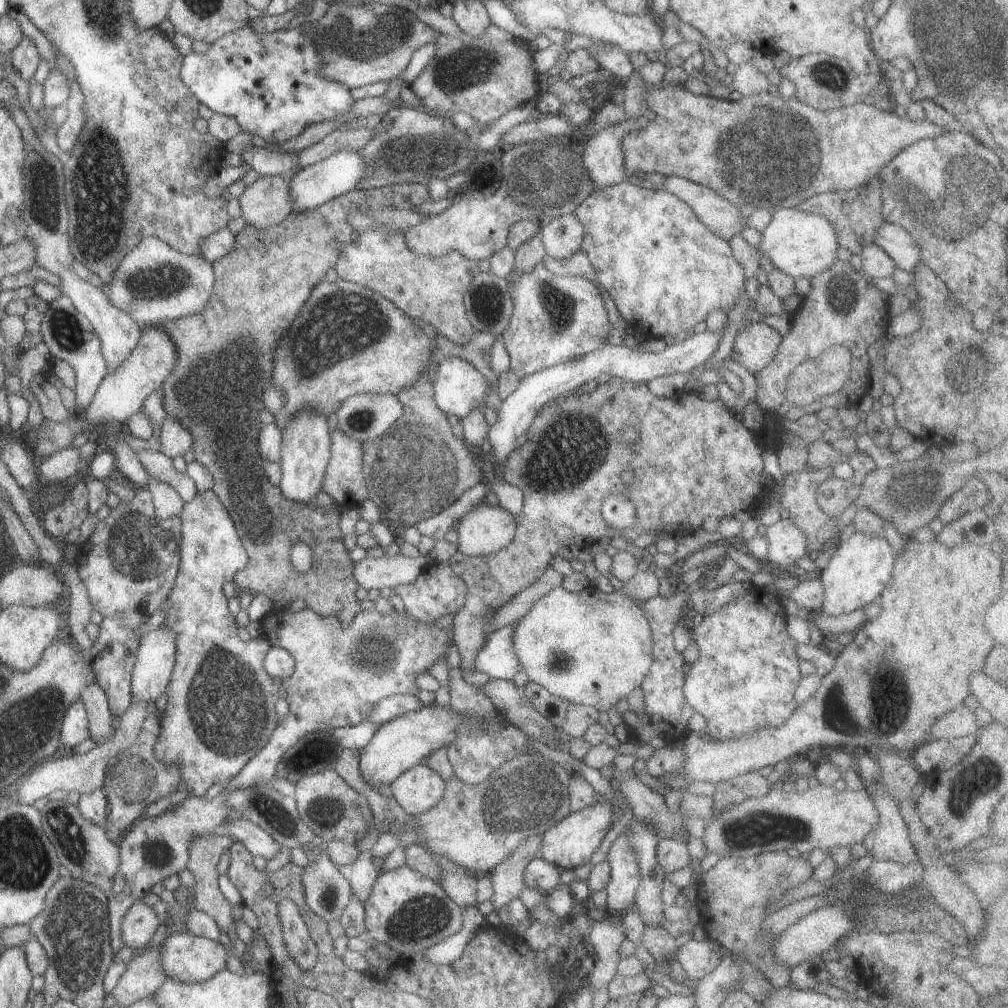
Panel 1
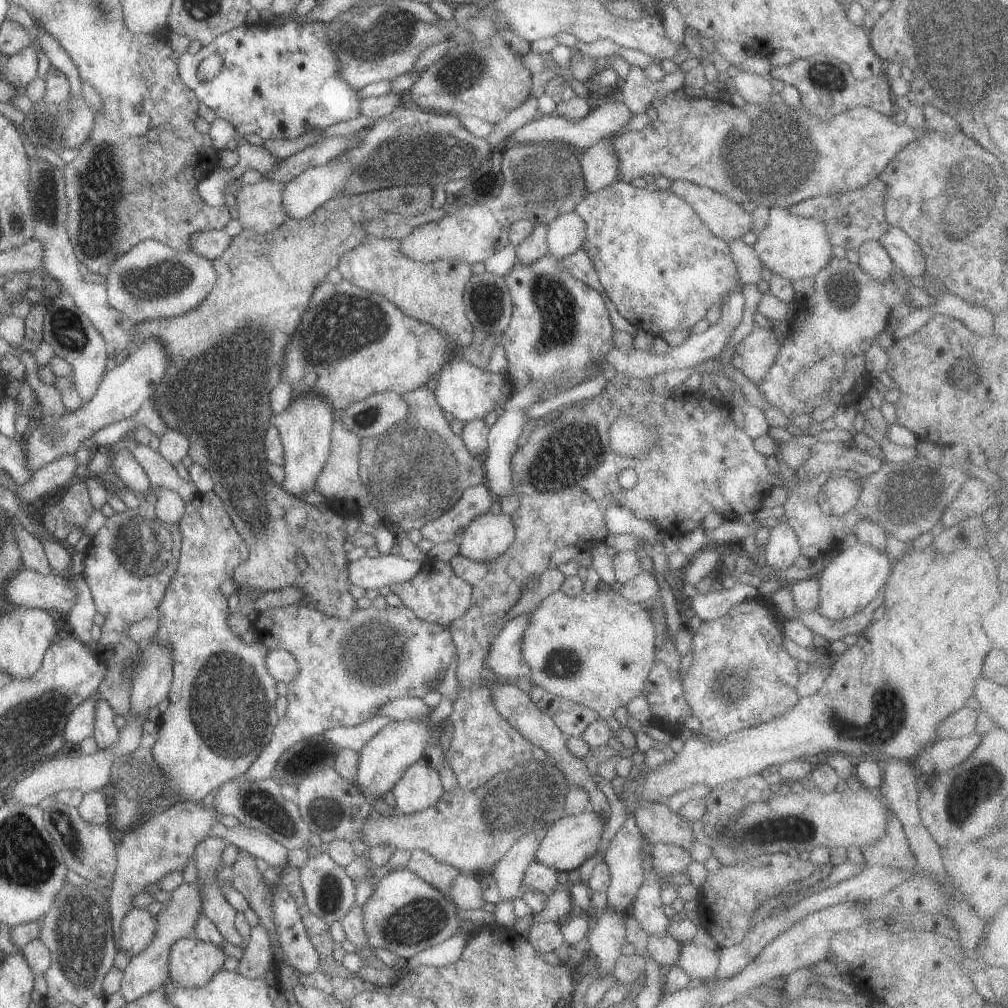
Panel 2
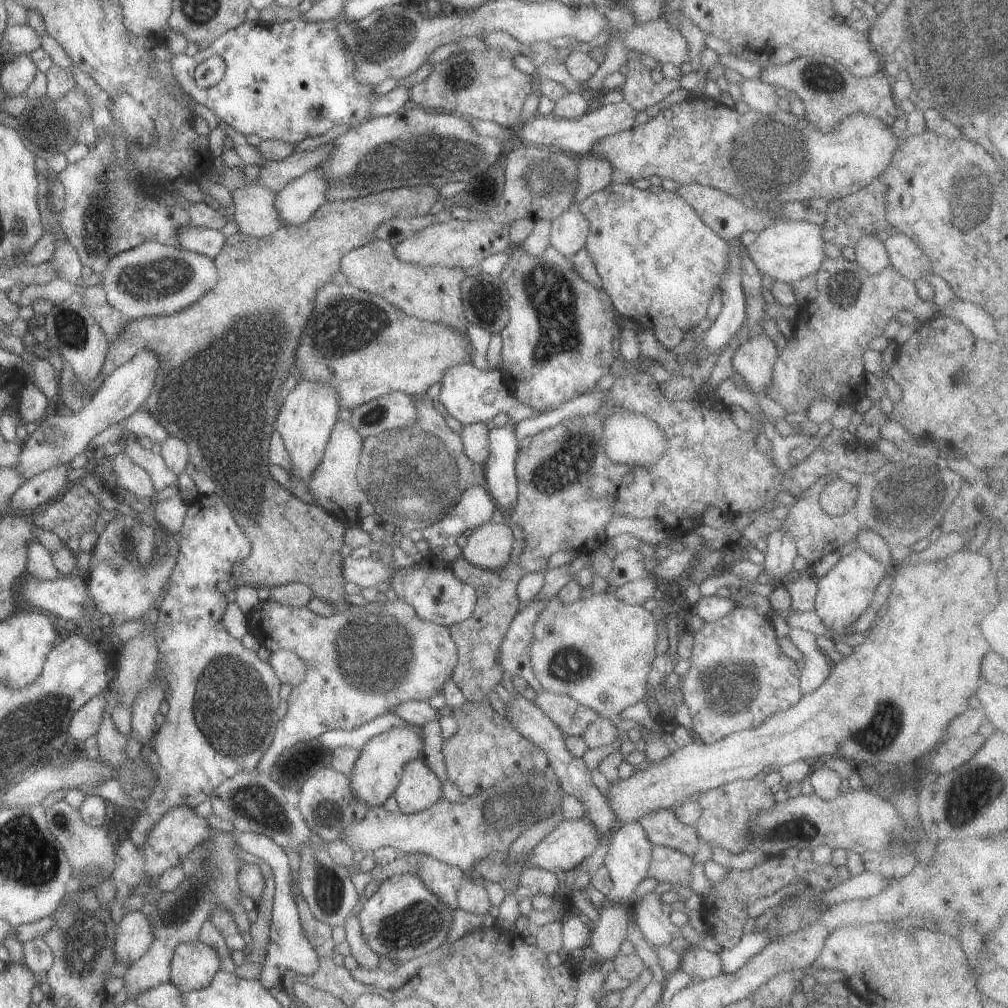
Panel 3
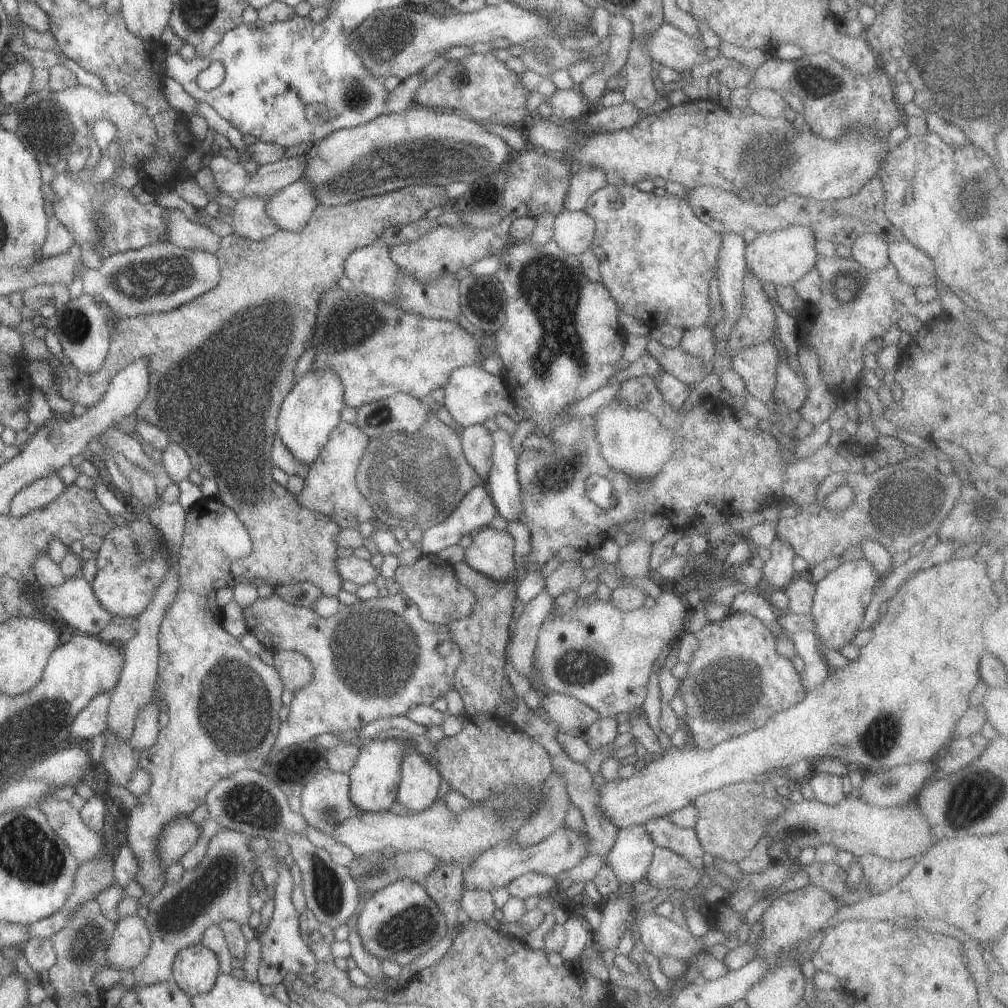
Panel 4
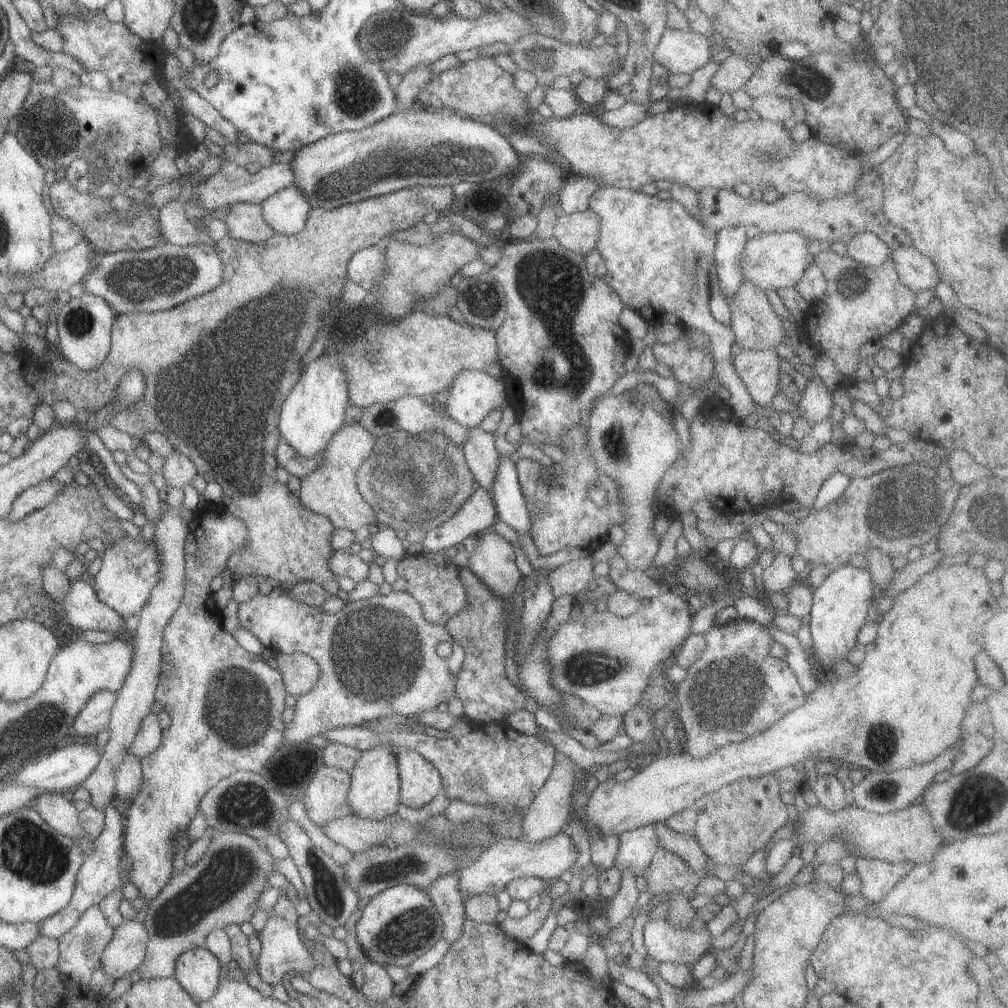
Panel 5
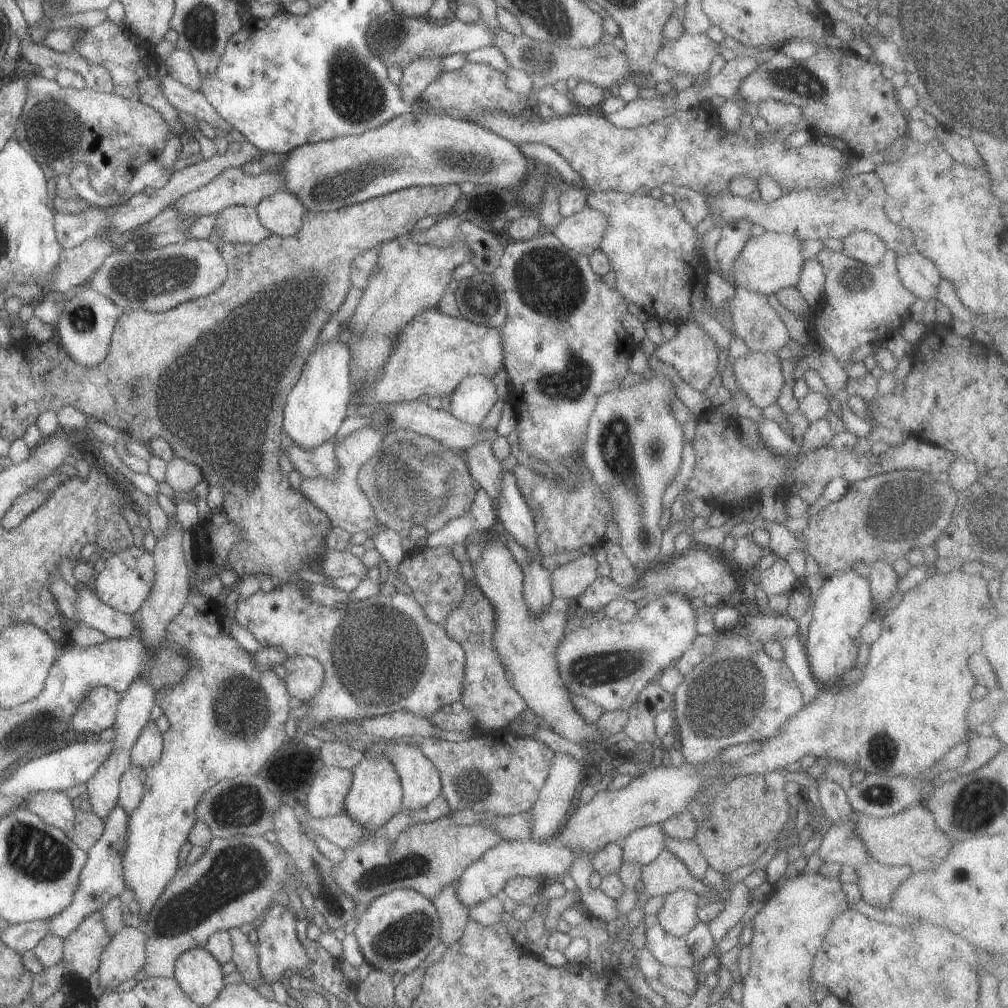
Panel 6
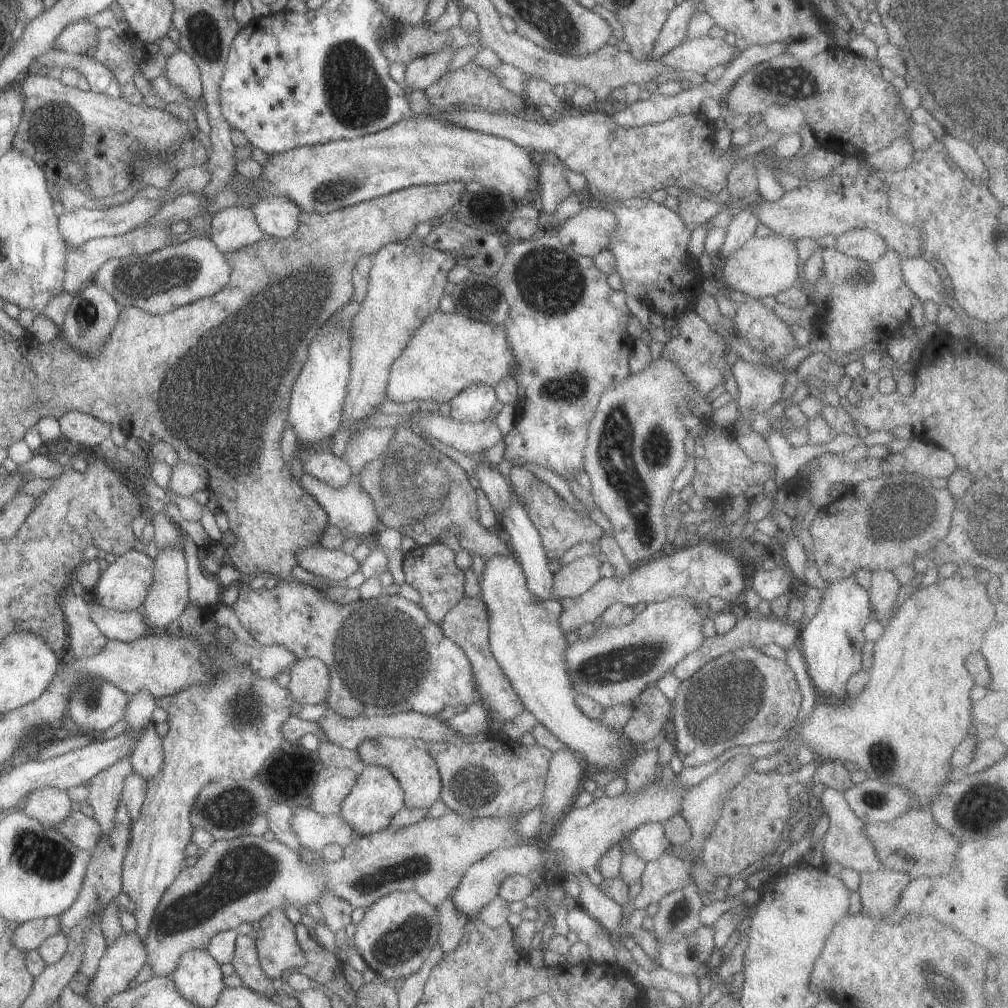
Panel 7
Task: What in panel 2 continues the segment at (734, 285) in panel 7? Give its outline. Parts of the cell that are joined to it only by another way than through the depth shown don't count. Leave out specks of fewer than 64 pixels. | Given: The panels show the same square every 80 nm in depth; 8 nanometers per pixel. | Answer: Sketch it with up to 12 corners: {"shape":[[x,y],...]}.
{"shape":[[769,206],[751,248],[764,272],[813,278],[831,258],[823,223]]}

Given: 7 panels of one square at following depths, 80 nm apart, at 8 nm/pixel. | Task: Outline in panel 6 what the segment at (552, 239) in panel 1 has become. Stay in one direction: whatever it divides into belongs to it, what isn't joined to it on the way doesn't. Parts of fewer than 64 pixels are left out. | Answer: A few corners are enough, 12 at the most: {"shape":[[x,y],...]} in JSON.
{"shape":[[587,206],[552,230],[568,249],[588,257],[608,218]]}

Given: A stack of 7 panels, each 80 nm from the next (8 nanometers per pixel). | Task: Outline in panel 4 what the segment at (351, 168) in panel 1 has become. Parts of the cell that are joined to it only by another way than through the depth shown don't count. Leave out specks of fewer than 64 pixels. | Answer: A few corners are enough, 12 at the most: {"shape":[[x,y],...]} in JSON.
{"shape":[[299,178],[272,194],[267,218],[300,231],[317,206]]}

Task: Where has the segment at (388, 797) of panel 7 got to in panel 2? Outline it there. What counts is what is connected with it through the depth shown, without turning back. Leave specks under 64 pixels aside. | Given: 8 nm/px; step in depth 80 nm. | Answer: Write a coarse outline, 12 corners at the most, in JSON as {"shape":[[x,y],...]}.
{"shape":[[389,721],[360,748],[353,784],[383,798],[439,724]]}

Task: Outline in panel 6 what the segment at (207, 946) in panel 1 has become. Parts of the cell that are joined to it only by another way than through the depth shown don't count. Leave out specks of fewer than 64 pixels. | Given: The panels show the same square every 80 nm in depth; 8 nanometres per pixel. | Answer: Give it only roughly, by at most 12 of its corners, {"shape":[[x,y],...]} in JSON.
{"shape":[[203,948],[187,949],[172,977],[197,1006],[223,988],[220,964]]}

